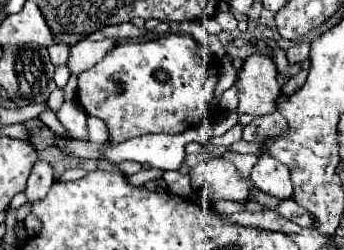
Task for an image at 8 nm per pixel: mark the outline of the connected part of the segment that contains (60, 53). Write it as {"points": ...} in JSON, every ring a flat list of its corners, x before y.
{"points":[[56,43,56,45,48,47,48,55,50,55,50,59,52,59,54,65,62,65,62,63,66,63,66,61,68,61,68,53,70,53,70,47,68,47,68,45,60,45,60,43]]}

